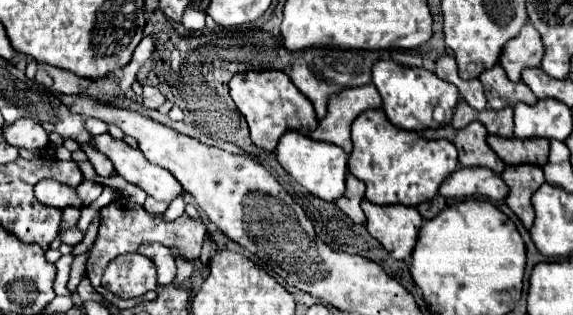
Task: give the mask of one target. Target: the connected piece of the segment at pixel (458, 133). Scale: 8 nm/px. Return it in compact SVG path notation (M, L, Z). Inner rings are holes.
M470 123L470 127L454 129L452 125L440 129L426 129L420 133L424 139L448 139L458 149L460 167L488 167L494 173L502 173L506 163L486 143L486 127L482 123Z

